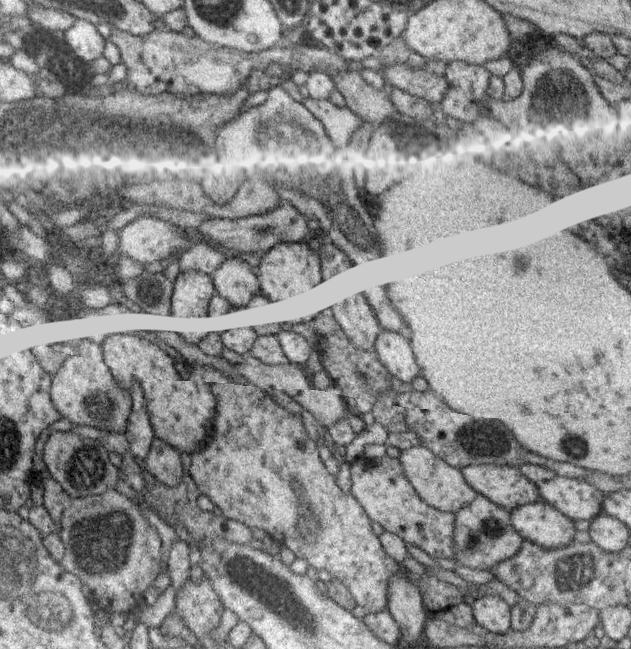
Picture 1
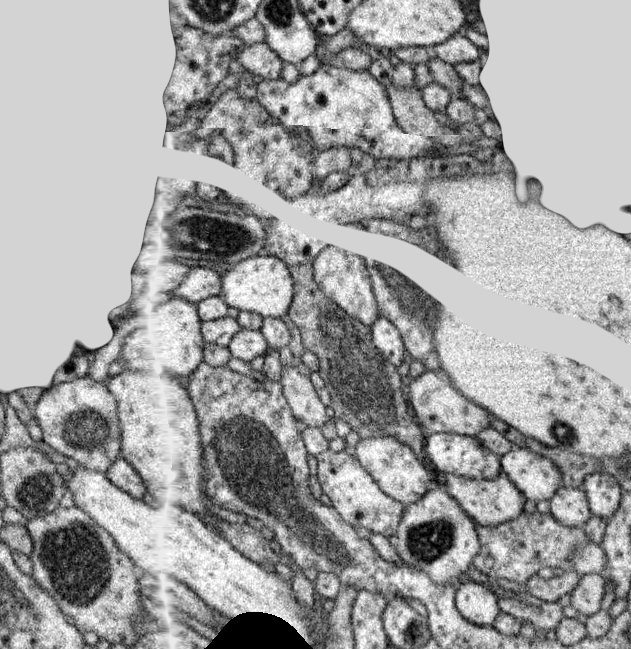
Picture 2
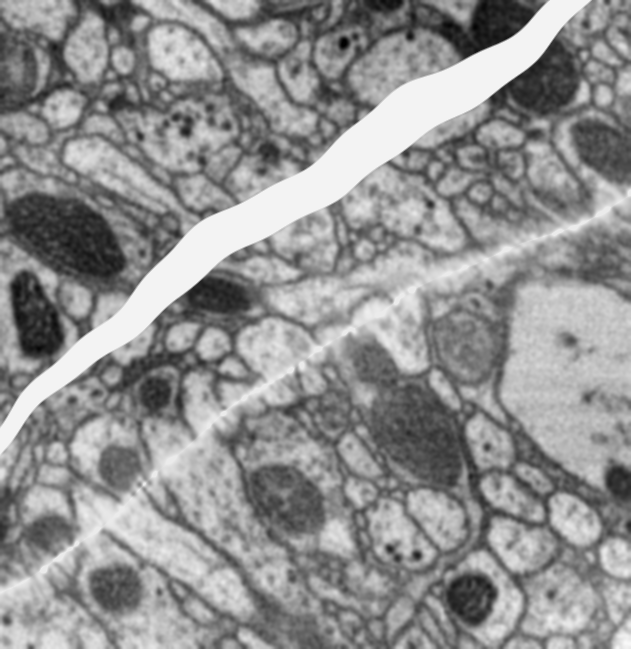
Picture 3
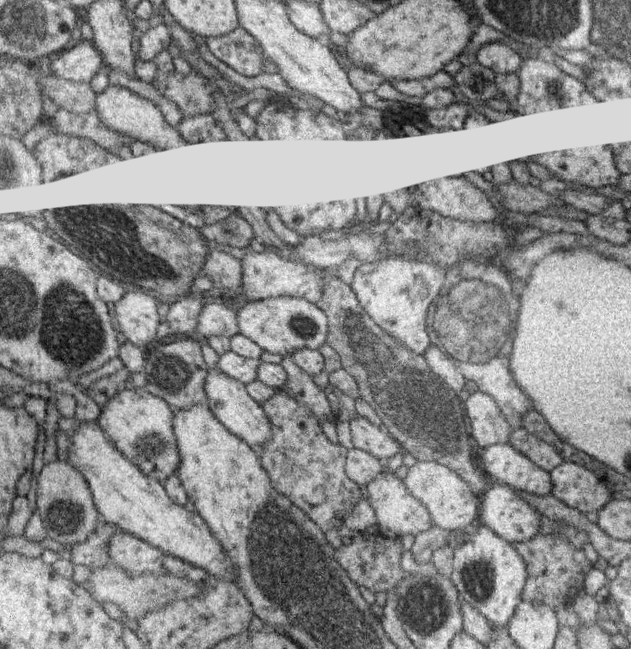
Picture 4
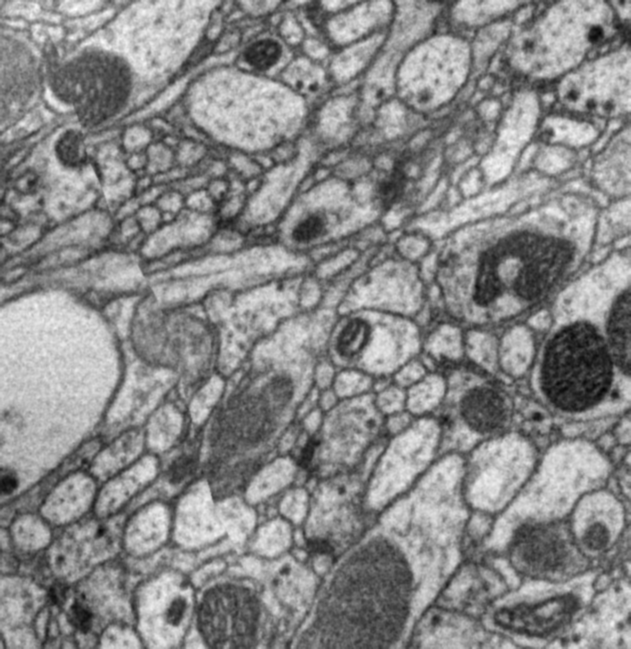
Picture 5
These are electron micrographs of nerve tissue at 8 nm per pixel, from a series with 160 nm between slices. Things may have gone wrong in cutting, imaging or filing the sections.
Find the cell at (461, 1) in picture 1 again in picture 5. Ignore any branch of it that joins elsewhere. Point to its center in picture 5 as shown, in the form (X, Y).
(248, 113)

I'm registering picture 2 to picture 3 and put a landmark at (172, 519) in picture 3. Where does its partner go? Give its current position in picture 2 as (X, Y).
(131, 497)

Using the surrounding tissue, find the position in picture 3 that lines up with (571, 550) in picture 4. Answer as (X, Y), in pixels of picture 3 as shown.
(568, 590)

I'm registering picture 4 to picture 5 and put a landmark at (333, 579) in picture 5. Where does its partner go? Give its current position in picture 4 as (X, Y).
(326, 545)

